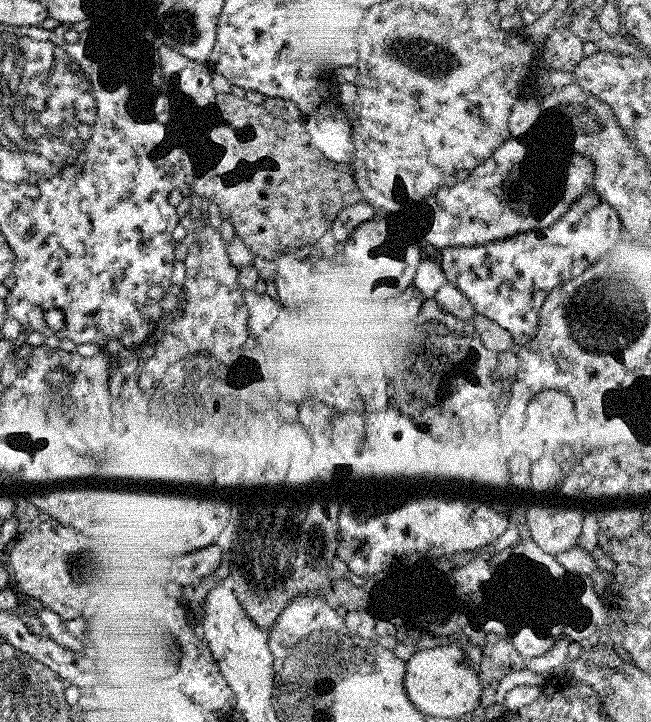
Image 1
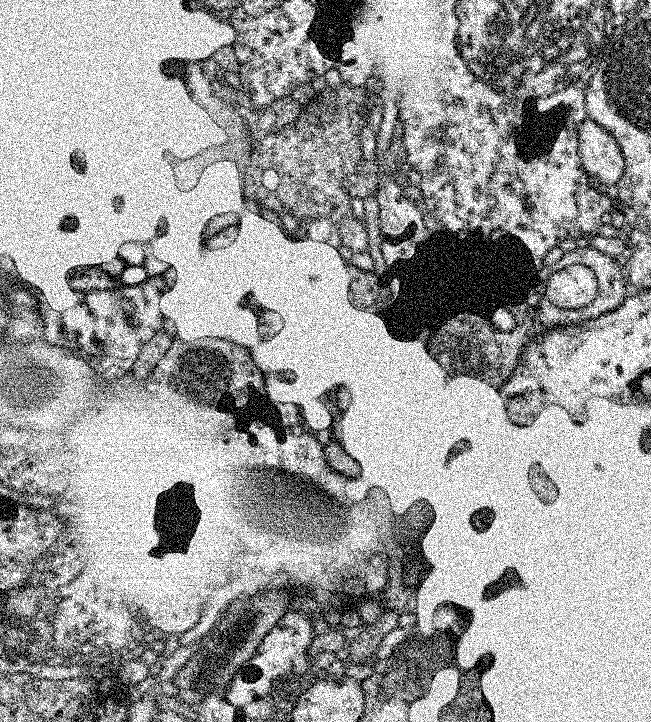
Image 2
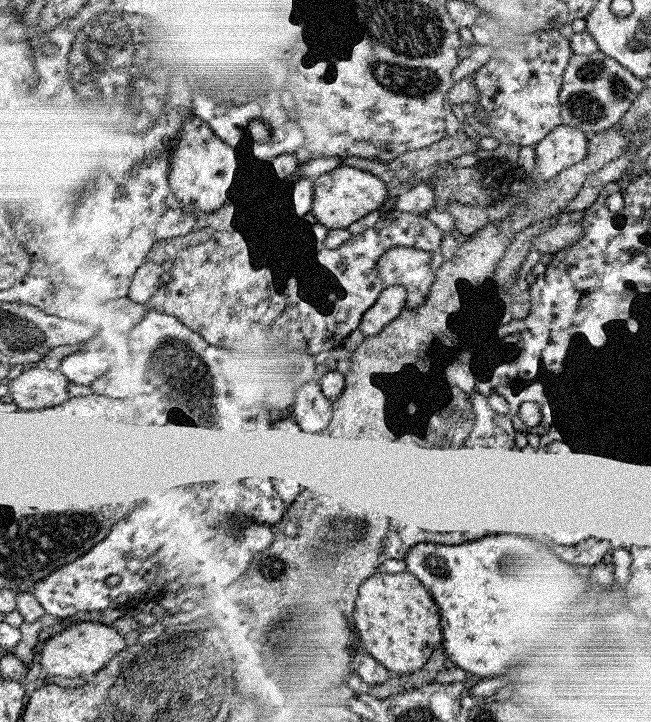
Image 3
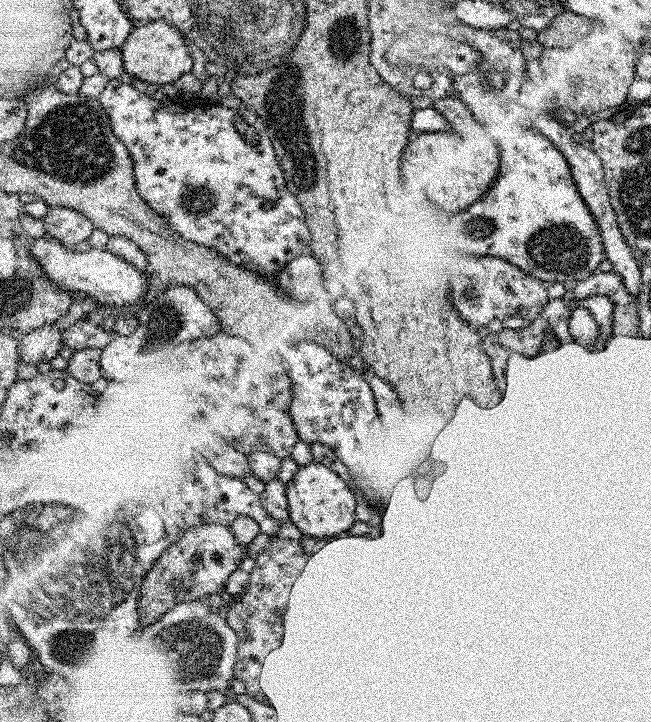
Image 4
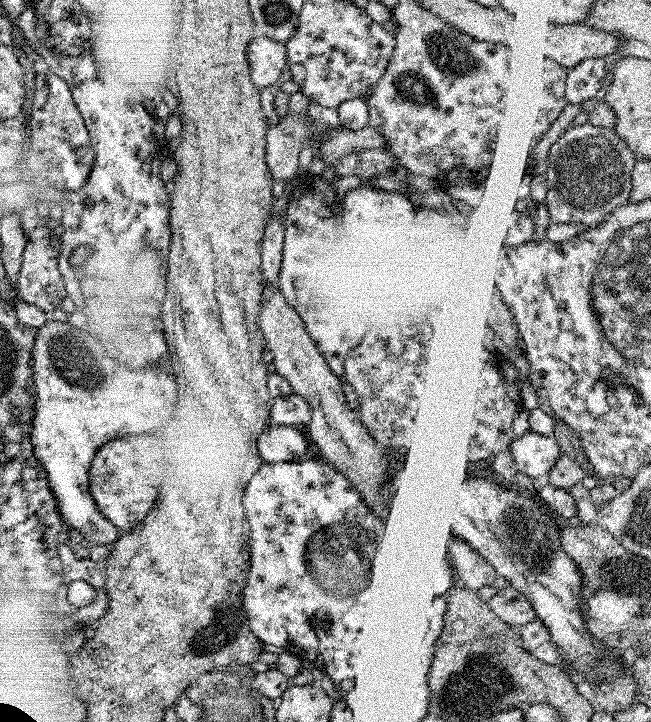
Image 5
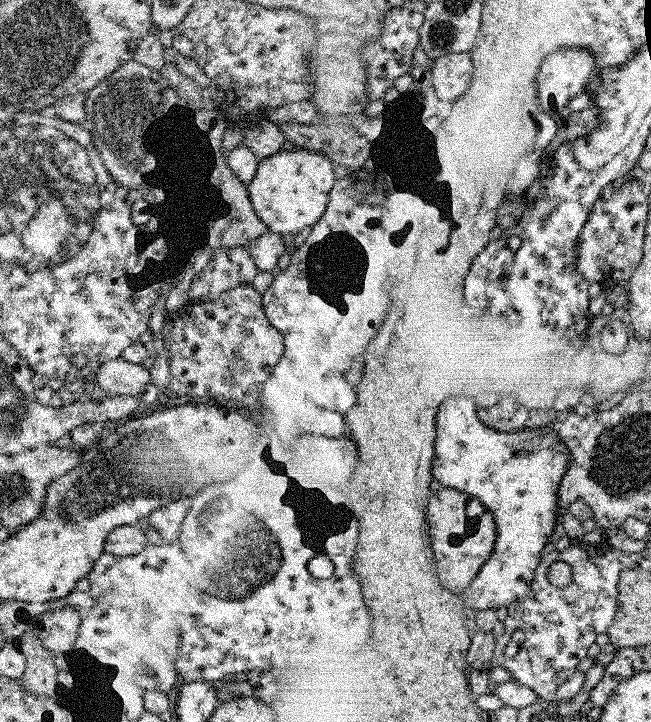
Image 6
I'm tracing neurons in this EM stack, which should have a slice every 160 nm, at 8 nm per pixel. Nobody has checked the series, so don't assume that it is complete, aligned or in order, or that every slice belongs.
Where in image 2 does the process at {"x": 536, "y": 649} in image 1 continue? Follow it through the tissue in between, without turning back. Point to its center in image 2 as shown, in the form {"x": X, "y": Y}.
{"x": 283, "y": 651}

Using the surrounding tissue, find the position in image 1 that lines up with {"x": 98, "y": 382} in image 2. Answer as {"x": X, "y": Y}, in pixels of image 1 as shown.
{"x": 536, "y": 336}

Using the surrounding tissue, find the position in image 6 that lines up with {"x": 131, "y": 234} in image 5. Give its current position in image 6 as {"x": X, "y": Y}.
{"x": 519, "y": 299}

